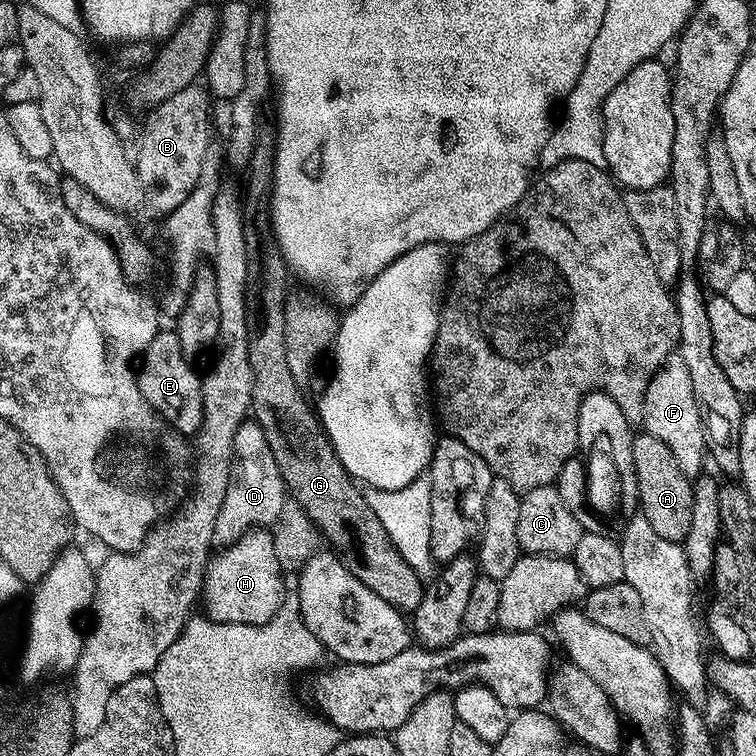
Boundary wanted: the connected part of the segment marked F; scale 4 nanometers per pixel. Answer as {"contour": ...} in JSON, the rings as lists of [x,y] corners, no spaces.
{"contour":[[[678,354],[668,357],[646,390],[642,428],[670,446],[682,474],[695,478],[705,471],[704,423],[698,410],[698,398],[694,398],[694,382],[690,382],[690,370],[686,370],[686,362]]]}

